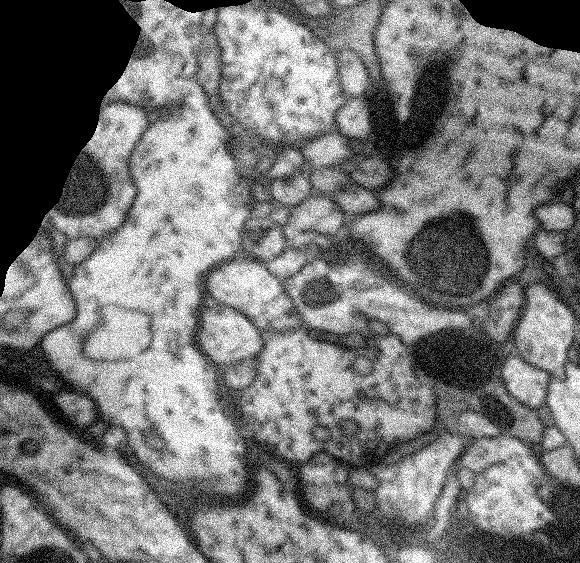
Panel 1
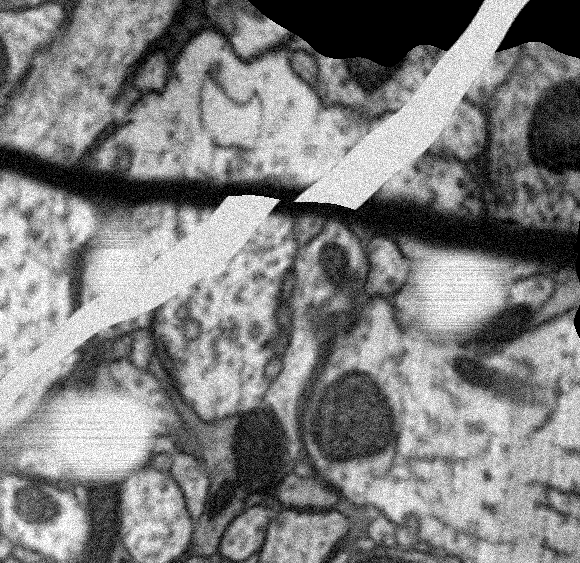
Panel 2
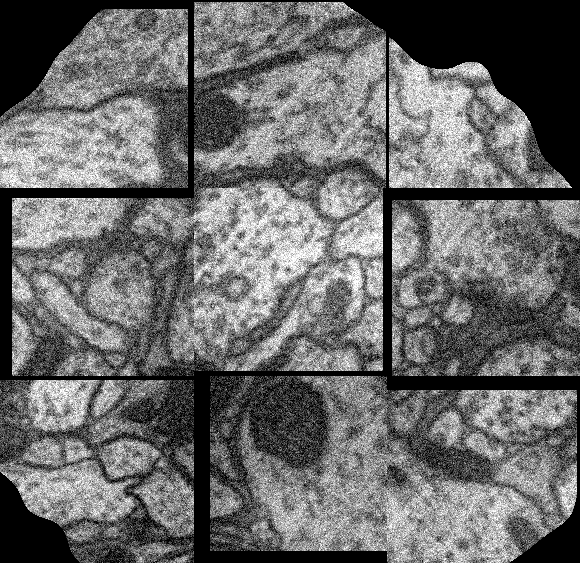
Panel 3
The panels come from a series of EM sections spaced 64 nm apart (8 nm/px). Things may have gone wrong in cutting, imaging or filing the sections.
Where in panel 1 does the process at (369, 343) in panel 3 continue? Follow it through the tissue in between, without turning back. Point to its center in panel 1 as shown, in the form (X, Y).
(322, 215)

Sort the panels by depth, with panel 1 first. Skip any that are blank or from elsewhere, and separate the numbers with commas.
1, 2, 3

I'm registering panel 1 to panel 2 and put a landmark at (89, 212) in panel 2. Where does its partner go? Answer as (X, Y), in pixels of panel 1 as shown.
(272, 501)

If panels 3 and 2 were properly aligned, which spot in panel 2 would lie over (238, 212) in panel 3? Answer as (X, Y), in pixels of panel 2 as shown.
(176, 225)

